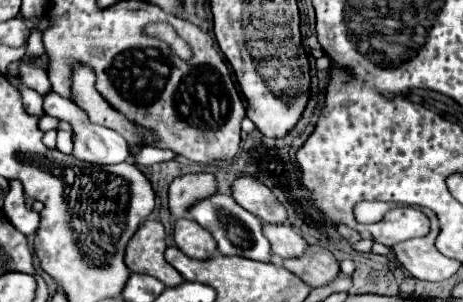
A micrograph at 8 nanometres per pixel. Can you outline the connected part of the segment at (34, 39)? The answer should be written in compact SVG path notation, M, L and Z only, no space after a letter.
M33 28L29 34L29 42L27 42L27 56L39 56L43 54L43 32L39 28Z

